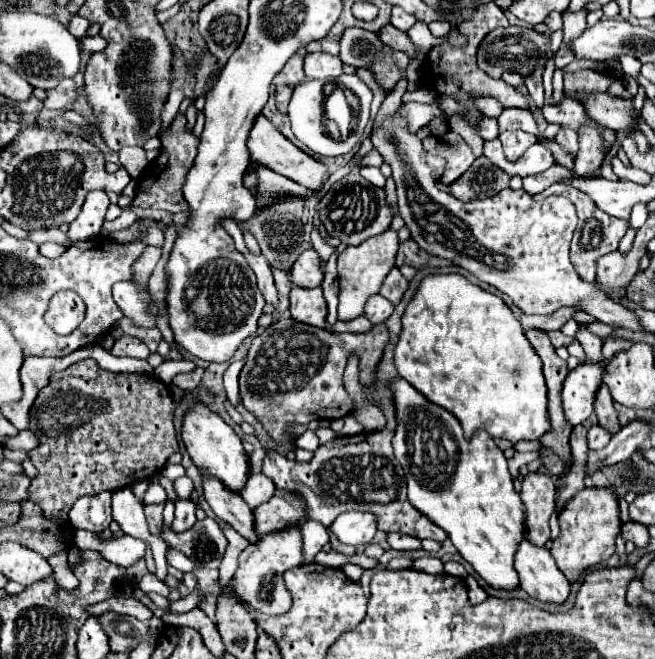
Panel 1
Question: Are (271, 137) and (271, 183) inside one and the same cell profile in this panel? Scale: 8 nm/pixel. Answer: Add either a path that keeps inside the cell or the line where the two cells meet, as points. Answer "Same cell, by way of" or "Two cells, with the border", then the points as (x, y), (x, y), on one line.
Two cells, with the border (256, 164), (267, 167), (277, 174), (282, 174), (284, 177), (290, 178), (292, 181), (298, 182), (300, 185), (306, 186), (309, 190), (315, 192)

